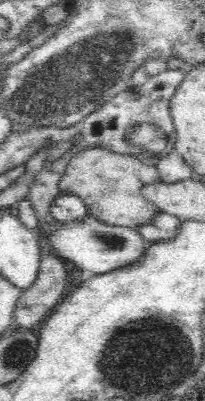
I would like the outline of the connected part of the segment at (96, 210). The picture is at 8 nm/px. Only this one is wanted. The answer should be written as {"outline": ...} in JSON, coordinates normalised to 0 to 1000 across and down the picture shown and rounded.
{"outline":[[[434,364],[429,369],[400,369],[376,387],[346,392],[337,411],[327,411],[307,439],[293,444],[283,466],[298,481],[385,491],[429,519],[434,534],[483,546],[498,556],[580,566],[629,566],[663,574],[678,566],[698,566],[698,561],[746,556],[746,546],[776,531],[776,521],[727,501],[712,501],[693,486],[698,466],[746,461],[766,451],[785,451],[785,441],[771,436],[746,404],[707,404],[634,384],[576,387],[561,379],[502,374],[493,367]]]}

